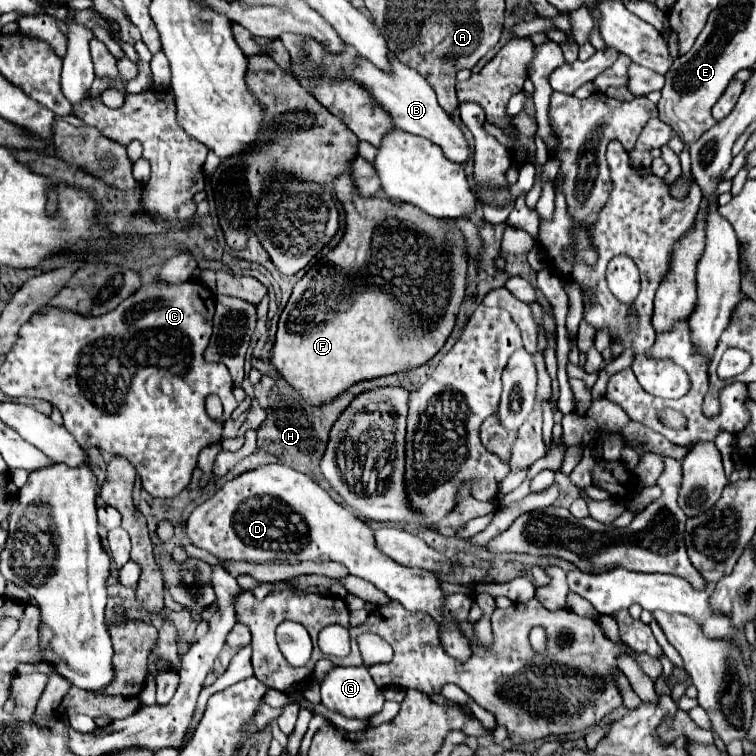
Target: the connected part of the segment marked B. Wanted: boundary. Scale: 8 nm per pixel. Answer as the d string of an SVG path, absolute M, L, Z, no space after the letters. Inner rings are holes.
M359 58L357 66L353 68L351 76L361 82L363 88L367 88L371 92L371 96L383 104L383 108L391 114L395 126L403 132L415 134L415 136L423 136L435 144L439 144L445 152L445 156L453 162L465 164L471 158L471 148L461 132L461 128L451 120L451 116L437 104L435 92L431 90L431 86L427 84L427 80L423 80L423 76L419 76L413 68L401 64L397 58L391 60L393 64L393 72L385 74L379 68L375 68L369 60ZM419 88L419 90L417 90Z

